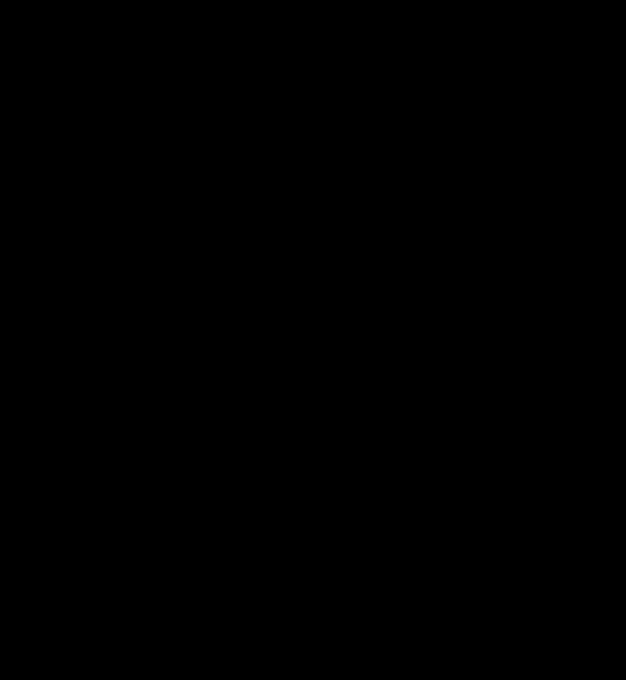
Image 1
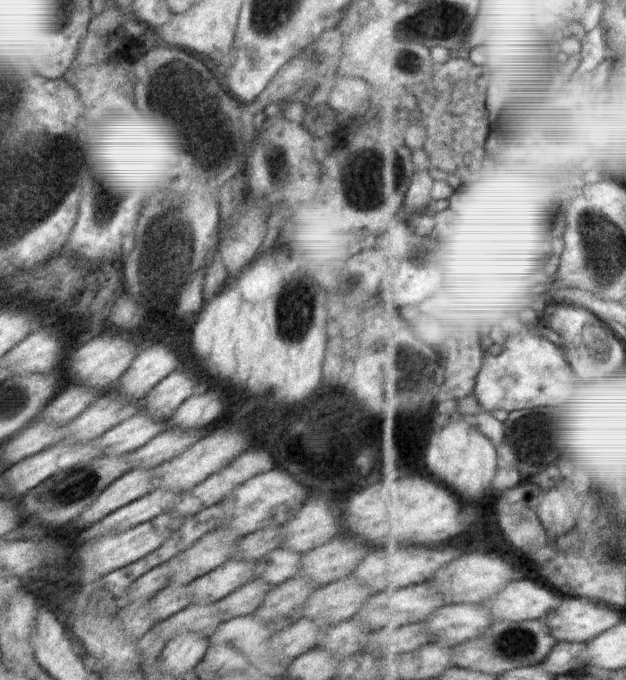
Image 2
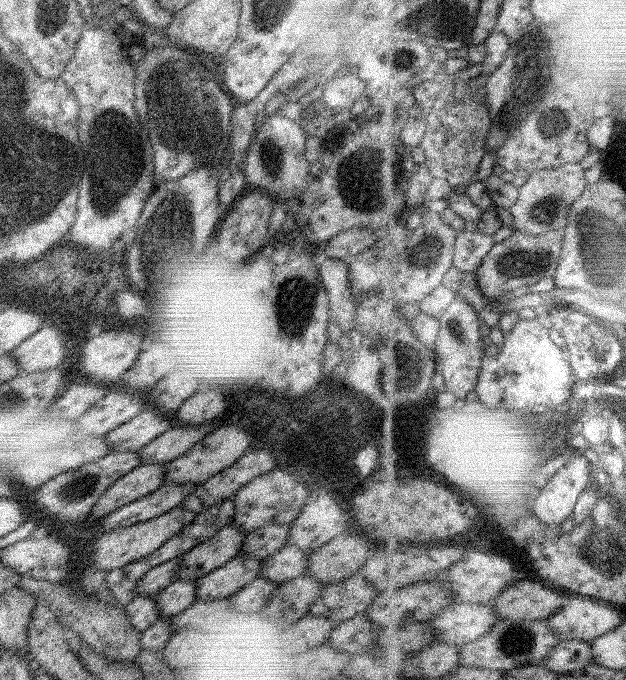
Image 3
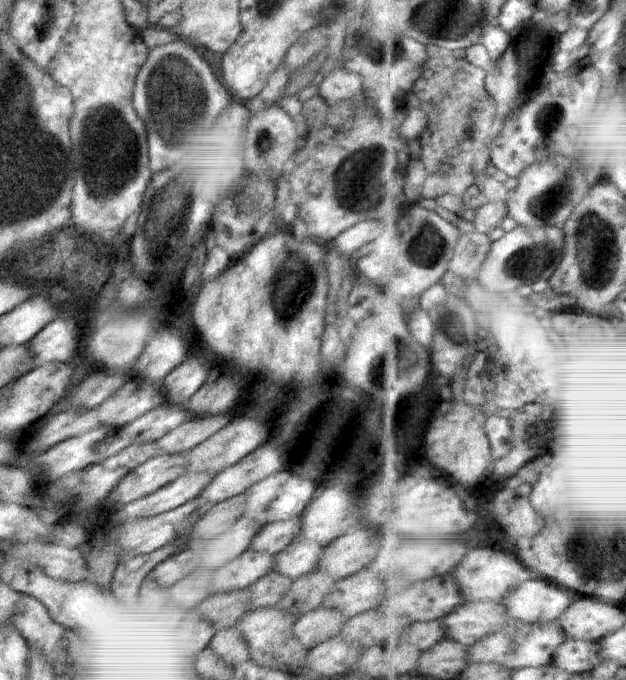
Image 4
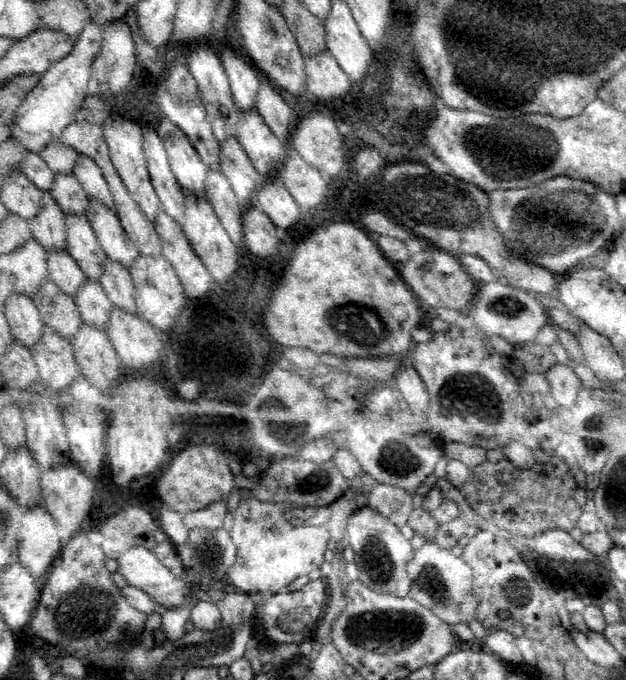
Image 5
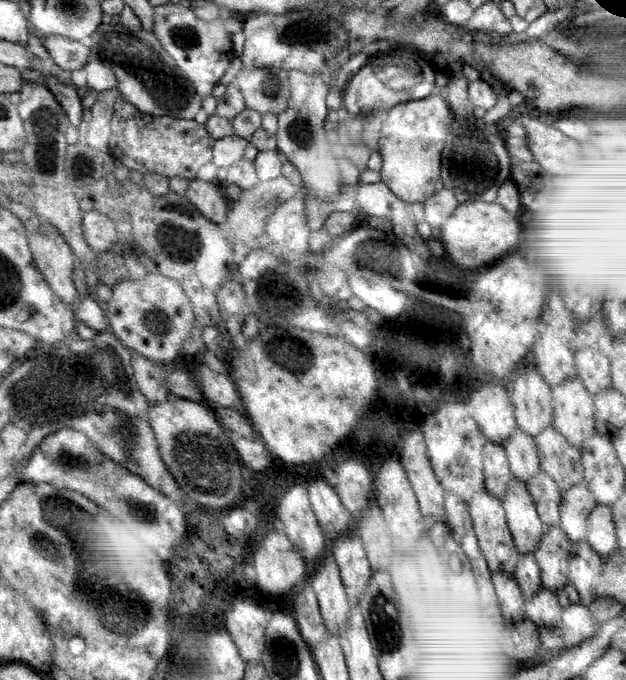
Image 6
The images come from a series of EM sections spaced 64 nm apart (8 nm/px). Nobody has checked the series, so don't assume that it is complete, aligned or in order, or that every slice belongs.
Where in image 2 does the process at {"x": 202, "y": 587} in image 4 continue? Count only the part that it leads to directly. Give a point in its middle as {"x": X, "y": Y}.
{"x": 171, "y": 600}

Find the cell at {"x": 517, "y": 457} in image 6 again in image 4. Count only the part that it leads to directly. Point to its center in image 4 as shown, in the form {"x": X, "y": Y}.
{"x": 300, "y": 558}

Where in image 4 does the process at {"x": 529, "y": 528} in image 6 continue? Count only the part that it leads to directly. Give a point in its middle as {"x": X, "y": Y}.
{"x": 241, "y": 574}

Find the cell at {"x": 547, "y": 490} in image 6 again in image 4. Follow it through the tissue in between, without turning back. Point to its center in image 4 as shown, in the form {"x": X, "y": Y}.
{"x": 266, "y": 593}

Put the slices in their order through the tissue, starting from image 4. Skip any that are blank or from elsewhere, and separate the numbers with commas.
4, 5, 3, 2, 6

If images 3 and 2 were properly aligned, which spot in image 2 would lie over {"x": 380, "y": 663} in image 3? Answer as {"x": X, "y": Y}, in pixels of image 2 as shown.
{"x": 380, "y": 663}

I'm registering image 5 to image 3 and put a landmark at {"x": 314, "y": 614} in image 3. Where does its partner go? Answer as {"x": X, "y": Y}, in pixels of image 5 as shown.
{"x": 40, "y": 323}

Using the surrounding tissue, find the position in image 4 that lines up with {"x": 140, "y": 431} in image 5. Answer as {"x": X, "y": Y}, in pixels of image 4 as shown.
{"x": 415, "y": 507}

